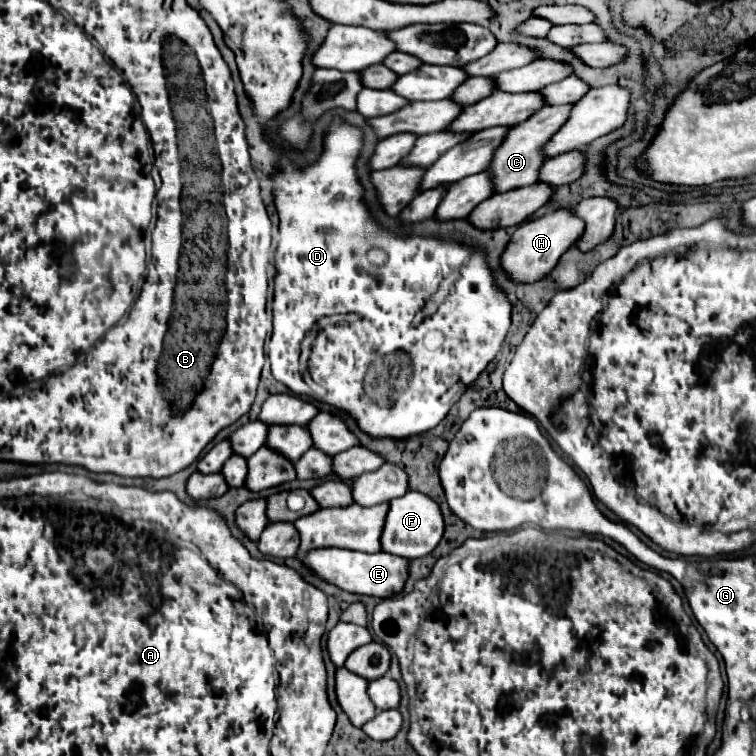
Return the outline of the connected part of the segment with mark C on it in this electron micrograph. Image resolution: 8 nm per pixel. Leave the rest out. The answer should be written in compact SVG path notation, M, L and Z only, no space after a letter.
M546 104L542 110L538 110L534 116L530 116L530 120L510 128L508 136L496 150L496 156L490 164L490 170L494 172L496 192L506 192L512 188L520 188L520 186L538 182L538 168L546 162L546 156L542 156L542 144L546 144L546 140L550 140L550 136L554 136L554 132L558 132L558 128L562 128L562 124L566 122L566 116L570 116L570 108L574 108L574 104L562 104L562 106Z

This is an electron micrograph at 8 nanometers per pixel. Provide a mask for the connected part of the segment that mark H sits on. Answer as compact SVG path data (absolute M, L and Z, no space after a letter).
M560 208L560 210L544 214L540 218L528 220L528 222L520 224L518 230L512 234L512 240L508 242L506 252L502 254L502 266L518 282L536 282L558 264L558 258L576 240L580 240L584 230L586 230L584 220L580 216L574 216L572 208Z

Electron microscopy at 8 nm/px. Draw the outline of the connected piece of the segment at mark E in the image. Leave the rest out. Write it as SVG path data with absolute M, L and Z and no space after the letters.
M320 548L306 554L304 564L312 568L320 578L324 578L330 584L336 584L346 592L390 598L404 590L404 584L408 580L410 560L406 560L404 556L390 556L388 552L366 554L366 552L354 552L354 550L342 550L342 548Z

